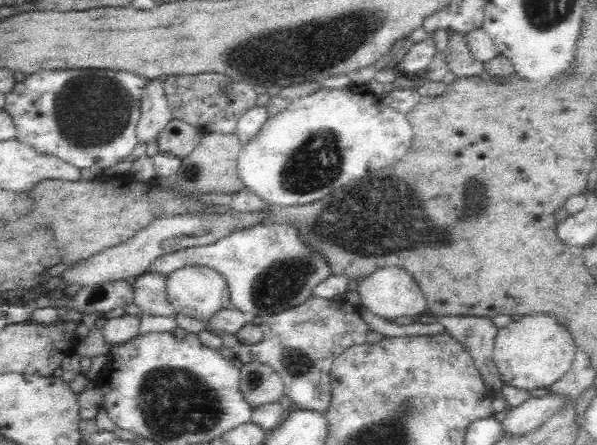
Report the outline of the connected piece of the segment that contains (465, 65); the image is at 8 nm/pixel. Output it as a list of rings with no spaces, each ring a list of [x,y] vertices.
[[[450,32],[448,46],[444,50],[449,71],[456,77],[479,76],[484,73],[483,63],[476,61],[469,48],[468,35]]]

